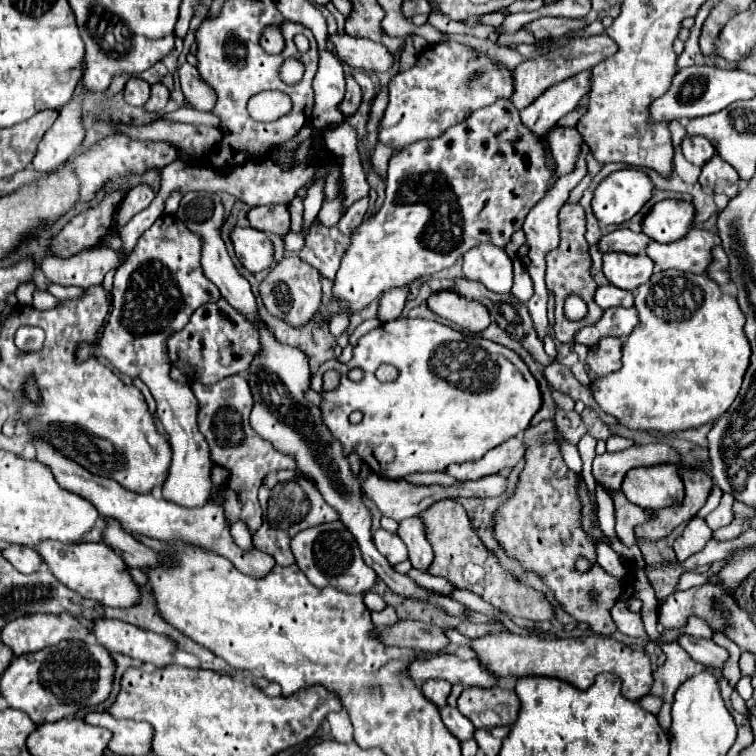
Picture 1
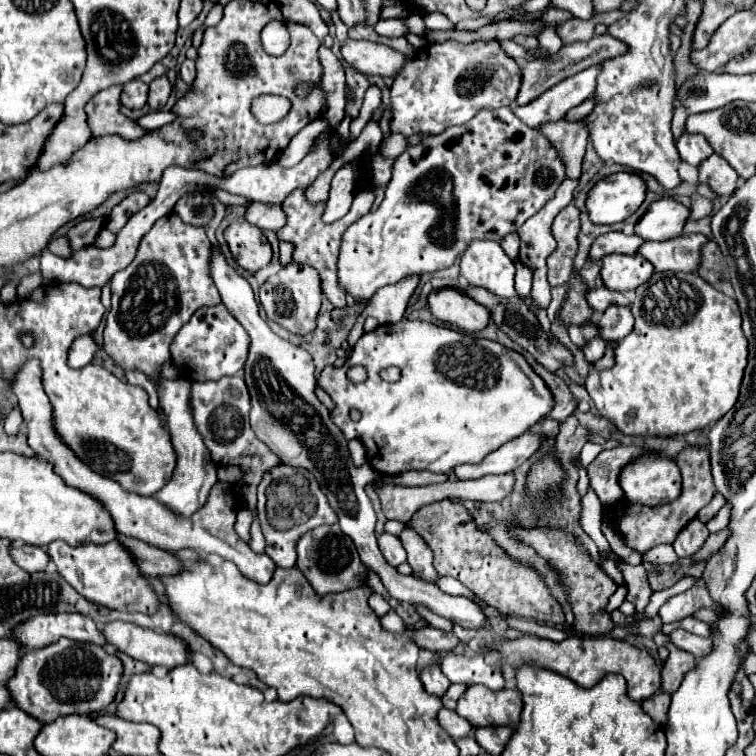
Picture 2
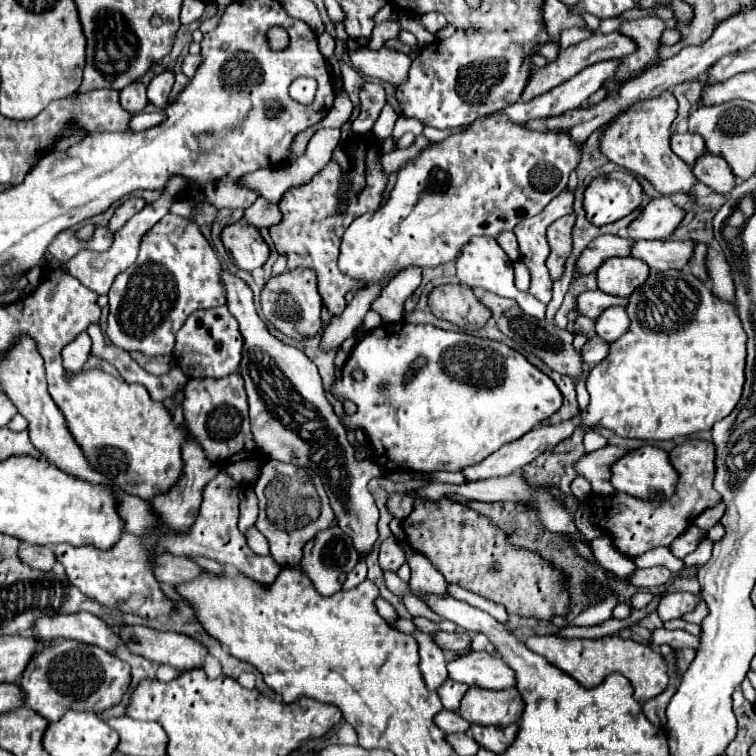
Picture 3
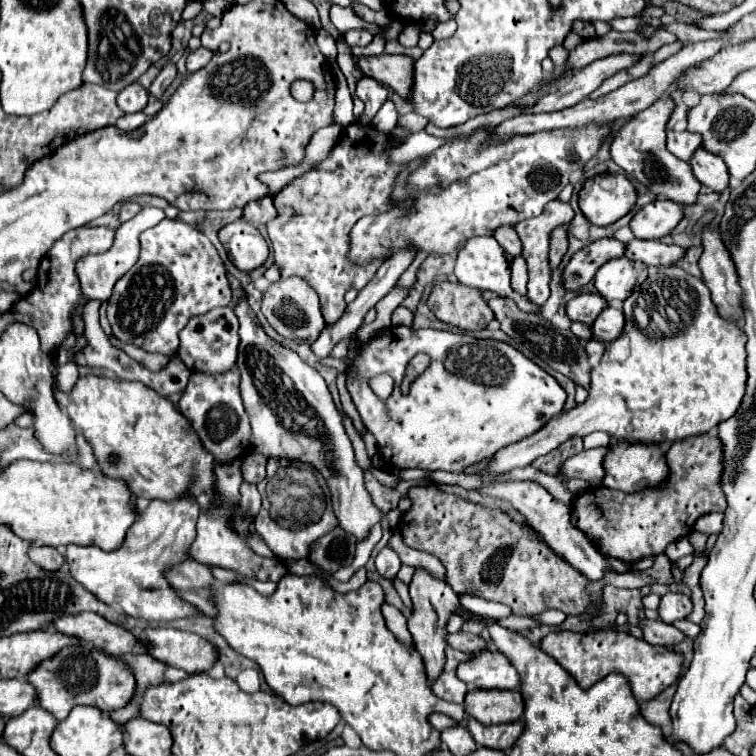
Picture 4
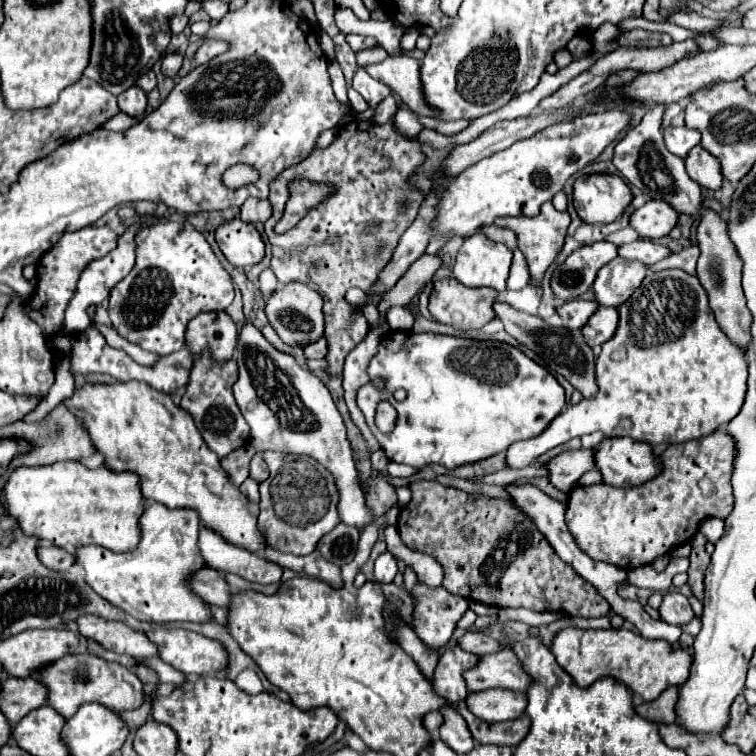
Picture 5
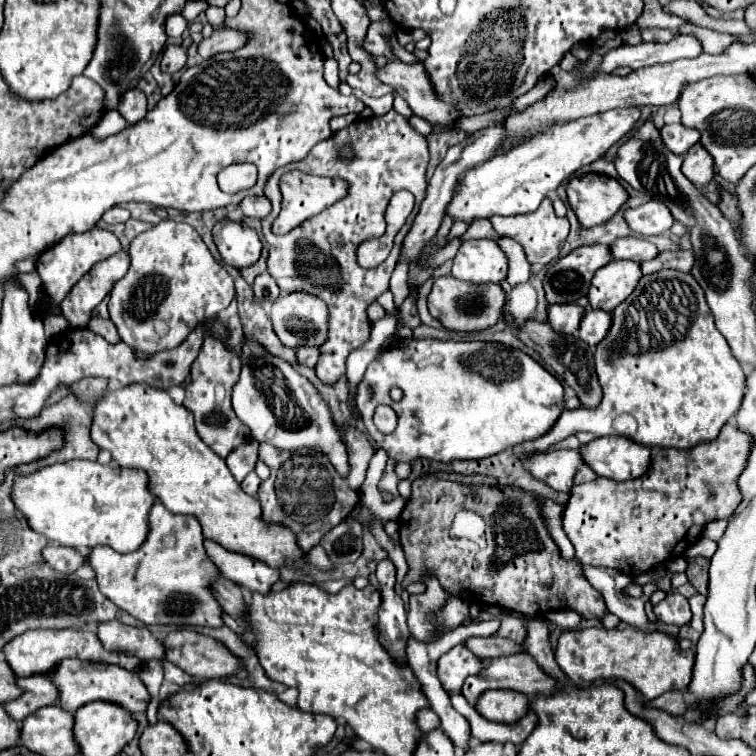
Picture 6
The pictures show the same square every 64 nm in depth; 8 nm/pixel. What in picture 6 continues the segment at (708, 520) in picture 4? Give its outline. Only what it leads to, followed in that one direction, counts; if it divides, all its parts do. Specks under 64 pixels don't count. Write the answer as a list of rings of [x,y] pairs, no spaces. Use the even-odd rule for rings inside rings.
[[[714,520],[714,522],[708,522],[706,528],[704,528],[704,536],[710,538],[710,540],[716,540],[716,542],[718,542],[718,538],[724,534],[726,524],[728,524],[726,520]]]

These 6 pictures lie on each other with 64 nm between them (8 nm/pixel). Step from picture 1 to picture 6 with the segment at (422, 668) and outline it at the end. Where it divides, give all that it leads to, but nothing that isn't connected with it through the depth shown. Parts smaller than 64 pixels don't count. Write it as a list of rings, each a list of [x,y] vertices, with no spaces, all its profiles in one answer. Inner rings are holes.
[[[524,652],[524,654],[516,654],[516,656],[502,656],[502,658],[490,660],[490,664],[486,664],[484,672],[466,678],[466,682],[464,682],[464,686],[462,686],[462,696],[468,700],[470,706],[474,706],[476,700],[478,700],[478,696],[480,696],[482,692],[494,690],[494,688],[510,688],[510,690],[516,690],[516,692],[526,694],[531,703],[536,694],[548,696],[548,694],[556,692],[556,690],[560,688],[556,682],[558,682],[556,678],[548,676],[548,674],[538,666],[538,662]]]

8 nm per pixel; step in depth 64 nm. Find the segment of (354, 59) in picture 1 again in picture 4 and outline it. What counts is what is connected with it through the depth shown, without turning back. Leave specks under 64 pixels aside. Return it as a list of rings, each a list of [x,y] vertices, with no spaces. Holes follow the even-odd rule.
[[[382,54],[374,58],[360,58],[358,68],[362,70],[362,74],[392,88],[406,102],[410,100],[414,84],[414,60],[410,56]]]

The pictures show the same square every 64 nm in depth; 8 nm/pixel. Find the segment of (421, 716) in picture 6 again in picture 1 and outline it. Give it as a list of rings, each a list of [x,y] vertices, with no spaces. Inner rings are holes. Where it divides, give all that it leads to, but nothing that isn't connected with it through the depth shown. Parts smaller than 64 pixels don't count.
[[[448,706],[440,708],[440,718],[442,718],[444,726],[446,726],[460,742],[472,738],[474,730],[476,730],[476,728],[466,720],[466,716],[462,716],[456,708],[448,708]]]

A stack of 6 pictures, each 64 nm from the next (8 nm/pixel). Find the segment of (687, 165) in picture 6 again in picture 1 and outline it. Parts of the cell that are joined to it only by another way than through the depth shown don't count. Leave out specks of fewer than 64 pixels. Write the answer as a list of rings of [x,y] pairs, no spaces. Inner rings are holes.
[[[714,154],[704,166],[702,166],[702,174],[700,174],[700,184],[708,186],[712,192],[722,192],[728,198],[738,194],[738,172],[724,162],[718,154]]]

